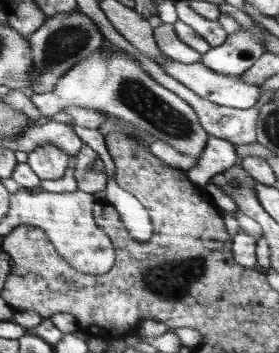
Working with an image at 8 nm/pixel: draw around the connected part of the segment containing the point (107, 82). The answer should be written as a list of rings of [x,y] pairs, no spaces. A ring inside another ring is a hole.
[[[113,45],[107,46],[107,48],[100,48],[84,60],[80,60],[73,70],[68,71],[54,85],[53,90],[40,95],[32,95],[31,101],[39,108],[41,116],[47,118],[51,118],[53,114],[61,111],[66,105],[76,105],[91,108],[102,113],[110,113],[112,116],[117,116],[126,122],[139,126],[141,128],[140,131],[146,132],[158,140],[168,142],[178,152],[188,154],[192,158],[200,157],[208,142],[209,135],[202,128],[199,118],[190,104],[150,78],[137,63],[137,60],[134,60],[127,52]]]

